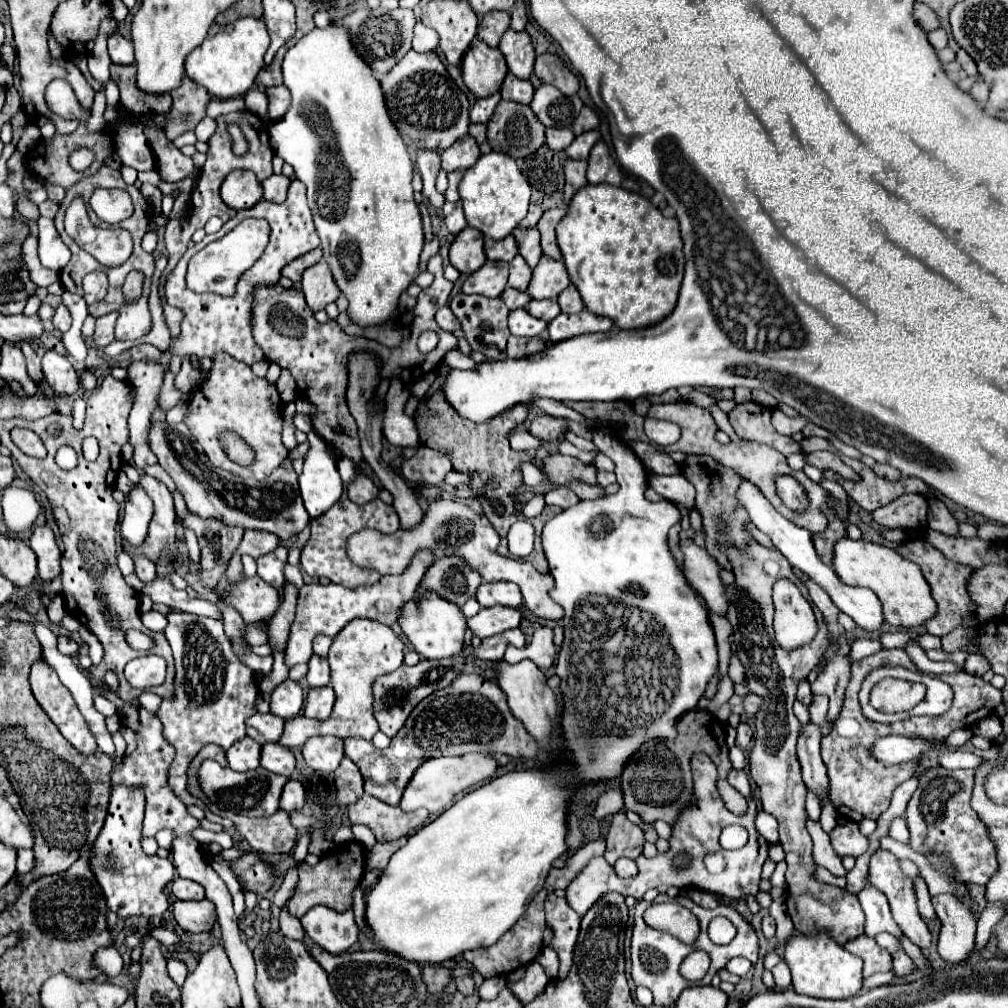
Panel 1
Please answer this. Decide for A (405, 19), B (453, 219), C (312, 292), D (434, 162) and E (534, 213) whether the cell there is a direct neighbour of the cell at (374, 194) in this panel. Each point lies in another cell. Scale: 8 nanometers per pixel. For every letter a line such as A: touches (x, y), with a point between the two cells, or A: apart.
A: touches (354, 49)
B: apart
C: touches (332, 275)
D: touches (413, 162)
E: apart

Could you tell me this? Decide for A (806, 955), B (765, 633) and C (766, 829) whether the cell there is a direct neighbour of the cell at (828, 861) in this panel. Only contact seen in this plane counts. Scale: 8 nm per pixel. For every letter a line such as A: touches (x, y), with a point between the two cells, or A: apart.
A: apart
B: touches (811, 841)
C: apart

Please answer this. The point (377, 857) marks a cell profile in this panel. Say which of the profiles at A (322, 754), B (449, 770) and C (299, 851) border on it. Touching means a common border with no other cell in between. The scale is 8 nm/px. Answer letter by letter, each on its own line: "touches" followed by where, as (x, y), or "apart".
A: apart
B: apart
C: apart

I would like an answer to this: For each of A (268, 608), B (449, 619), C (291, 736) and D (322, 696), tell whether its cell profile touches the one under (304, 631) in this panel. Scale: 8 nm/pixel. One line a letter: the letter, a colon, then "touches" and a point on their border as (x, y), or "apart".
A: apart
B: touches (403, 608)
C: touches (363, 618)
D: apart

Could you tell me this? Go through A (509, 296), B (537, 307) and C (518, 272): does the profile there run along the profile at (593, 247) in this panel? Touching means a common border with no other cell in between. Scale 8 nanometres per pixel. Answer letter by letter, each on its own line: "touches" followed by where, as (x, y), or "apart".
A: apart
B: apart
C: apart

